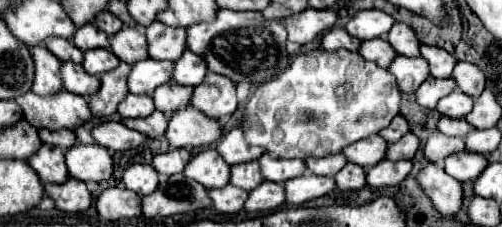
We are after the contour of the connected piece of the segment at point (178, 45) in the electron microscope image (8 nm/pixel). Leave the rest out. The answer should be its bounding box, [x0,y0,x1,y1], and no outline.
[146,21,186,61]

